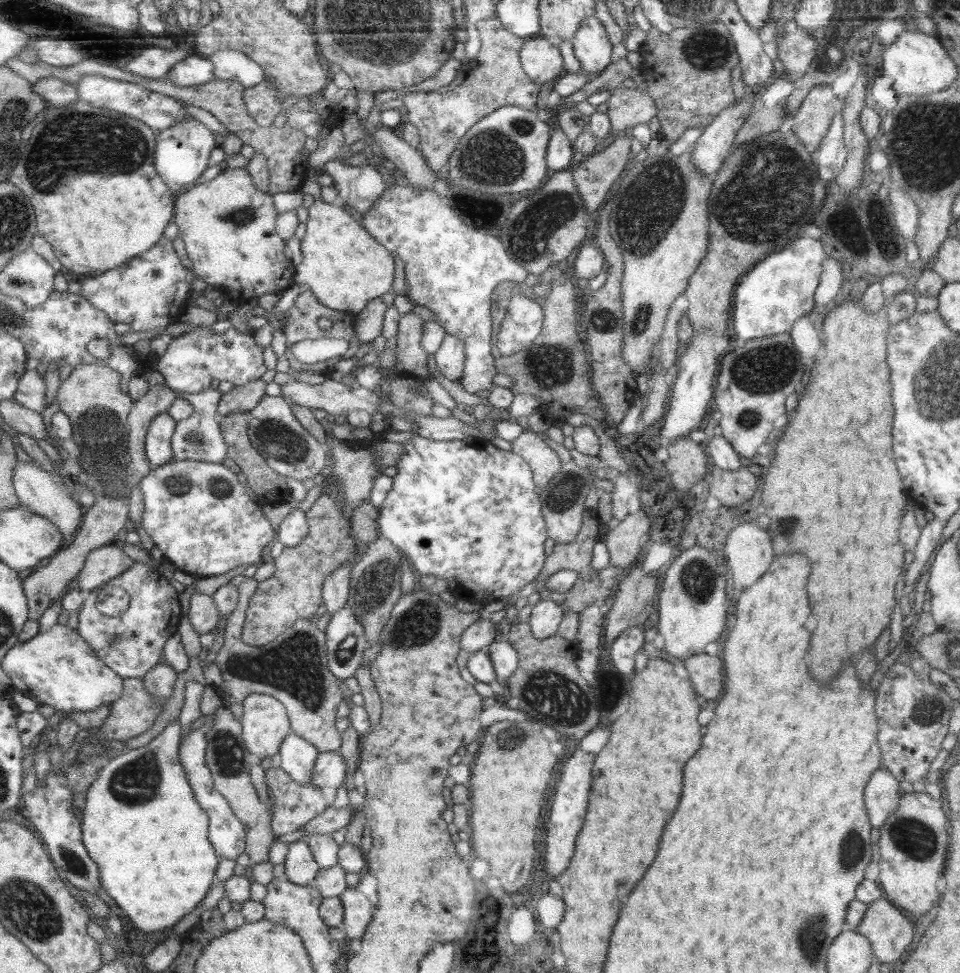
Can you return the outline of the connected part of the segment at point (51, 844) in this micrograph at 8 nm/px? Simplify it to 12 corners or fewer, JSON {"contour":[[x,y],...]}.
{"contour":[[122,752],[50,771],[25,791],[22,814],[60,876],[78,890],[102,886],[82,842],[72,794],[87,792]]}

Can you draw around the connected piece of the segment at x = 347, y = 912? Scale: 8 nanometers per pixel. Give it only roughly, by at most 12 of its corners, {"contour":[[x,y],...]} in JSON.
{"contour":[[347,889],[339,896],[347,941],[360,940],[373,917],[363,892]]}

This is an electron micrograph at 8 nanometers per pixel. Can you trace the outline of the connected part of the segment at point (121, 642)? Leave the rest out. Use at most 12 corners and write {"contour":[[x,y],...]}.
{"contour":[[140,561],[107,584],[130,595],[117,617],[89,591],[77,631],[123,679],[162,662],[179,595]]}

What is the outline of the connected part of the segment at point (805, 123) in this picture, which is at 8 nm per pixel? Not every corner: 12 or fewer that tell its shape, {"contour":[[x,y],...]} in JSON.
{"contour":[[816,85],[788,126],[813,149],[836,115],[838,96]]}

